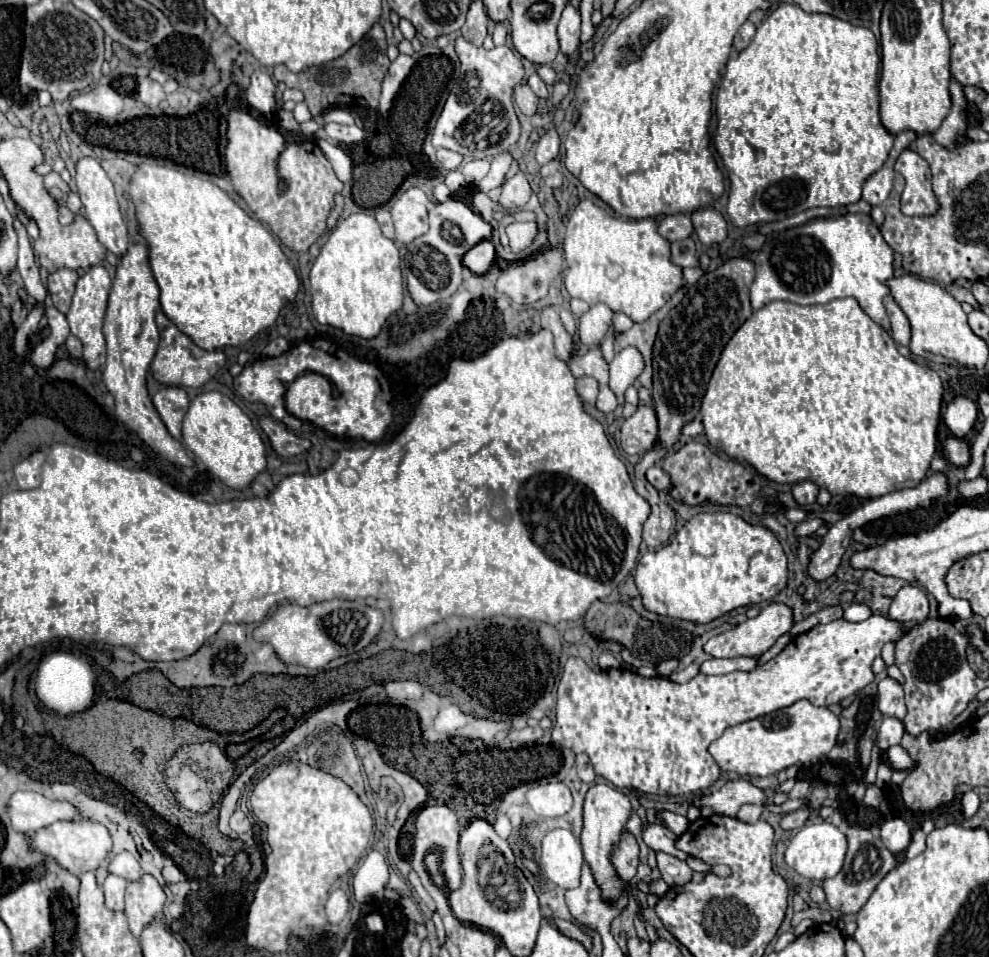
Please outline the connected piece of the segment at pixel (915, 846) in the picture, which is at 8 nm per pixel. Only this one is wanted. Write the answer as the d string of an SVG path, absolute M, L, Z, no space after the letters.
M917 830L913 832L913 840L909 844L909 848L905 850L905 858L915 858L917 854L921 854L925 850L925 832L923 830Z

